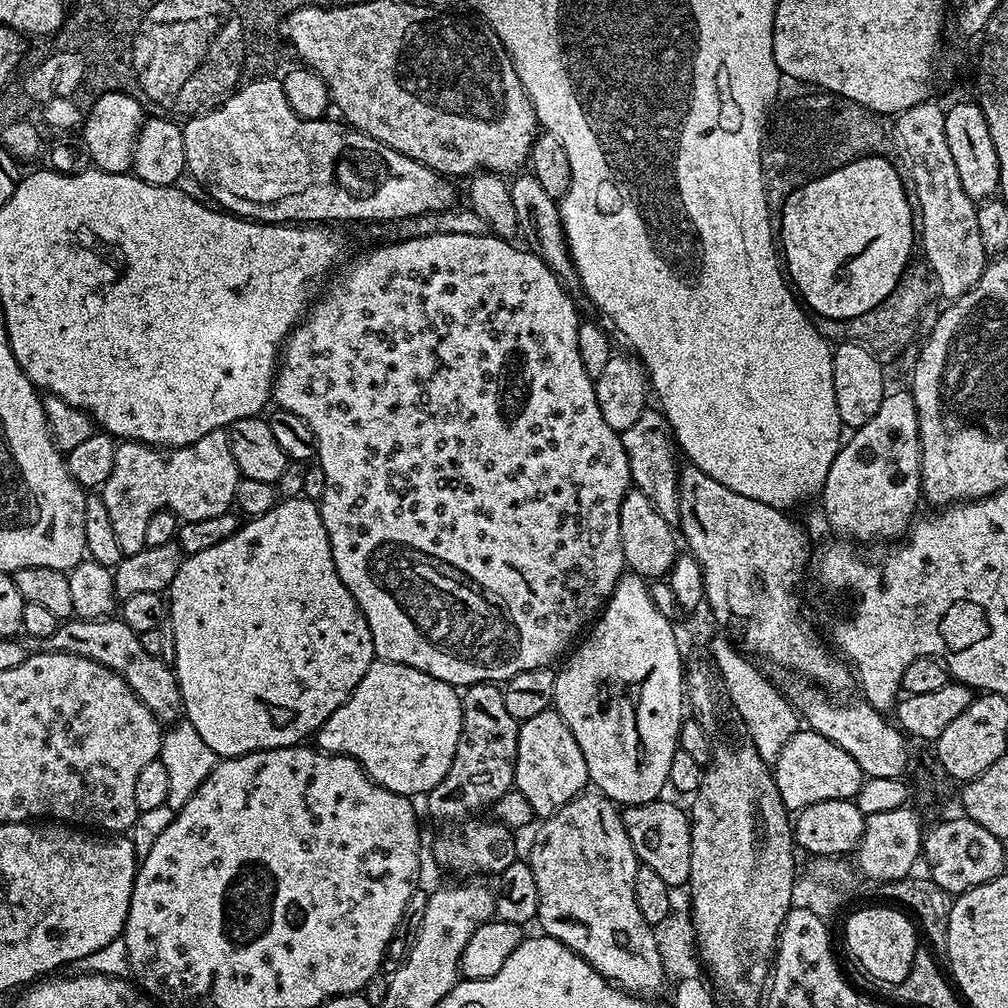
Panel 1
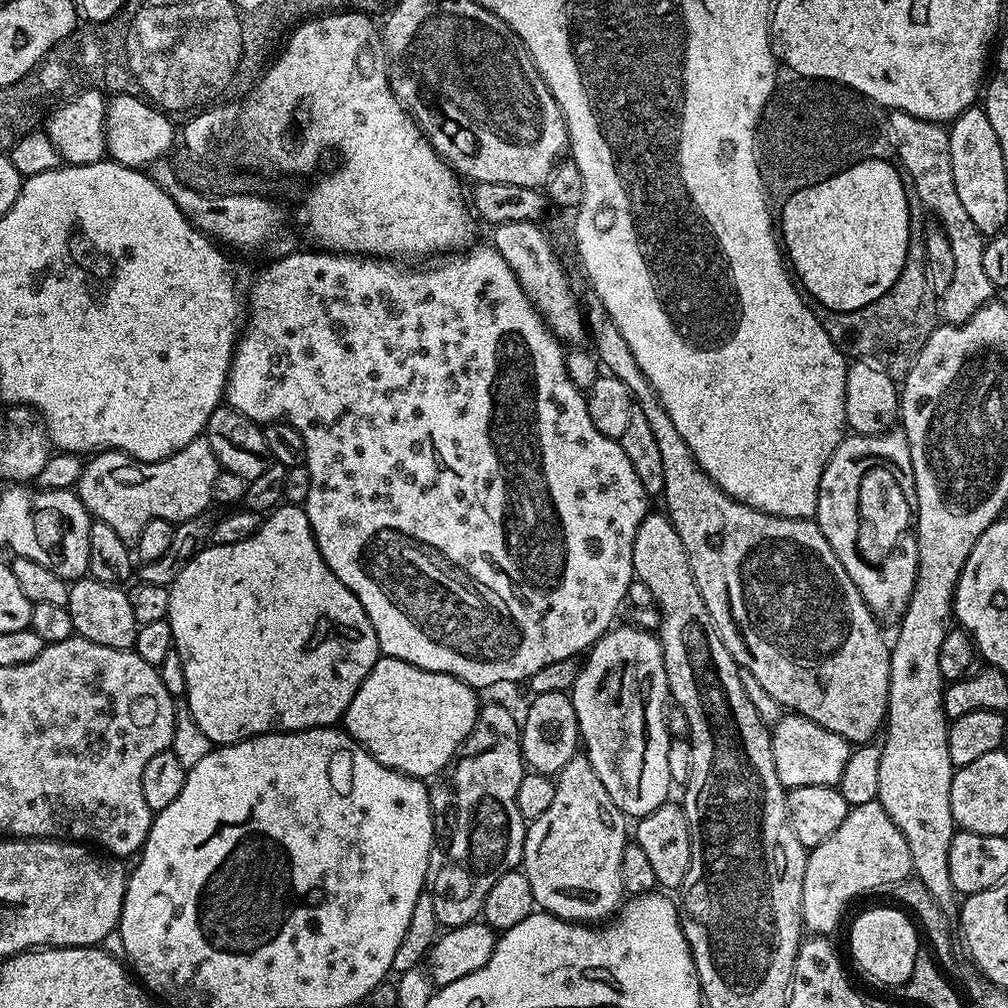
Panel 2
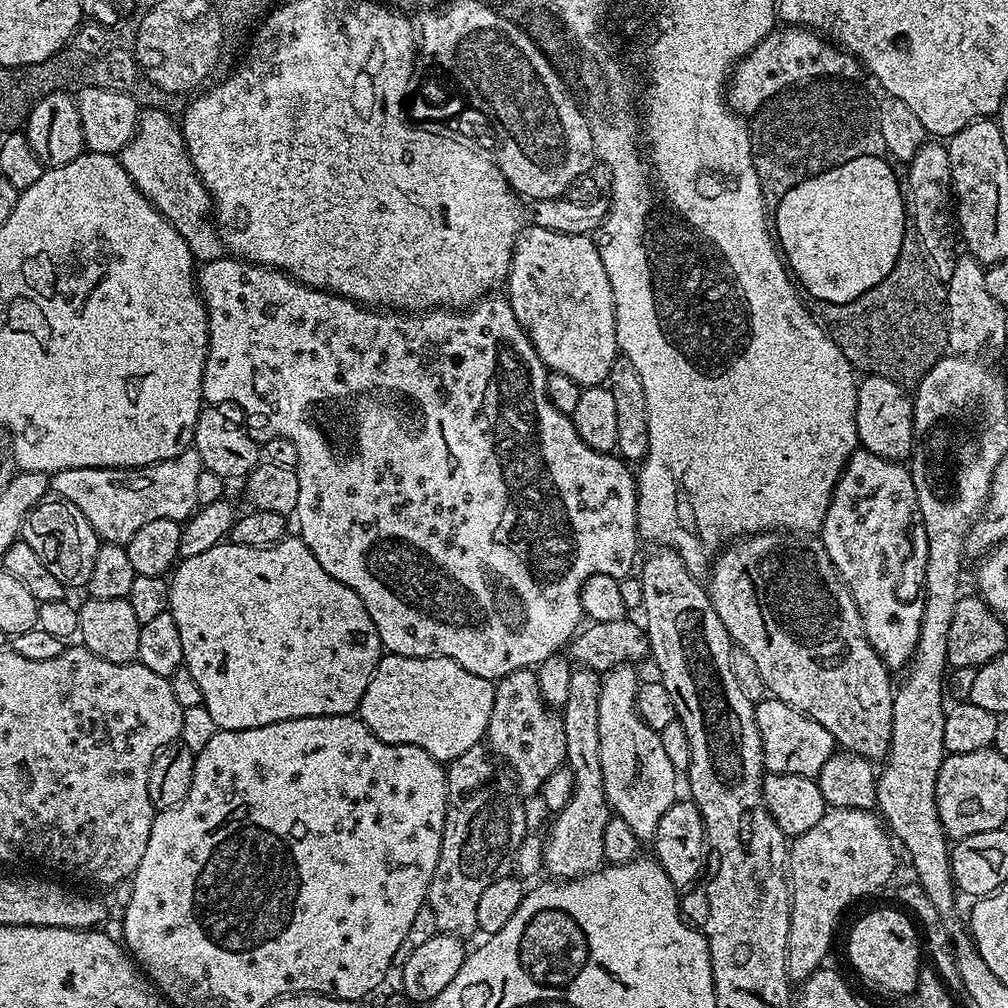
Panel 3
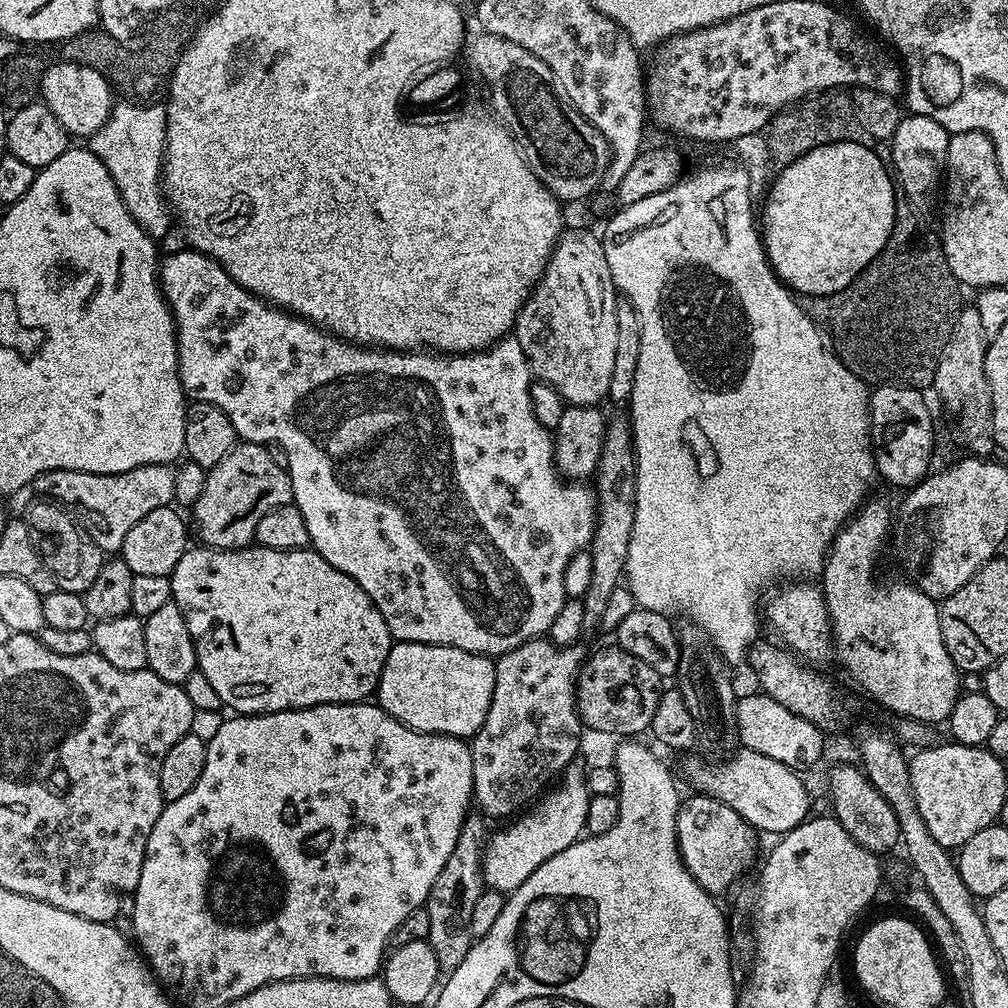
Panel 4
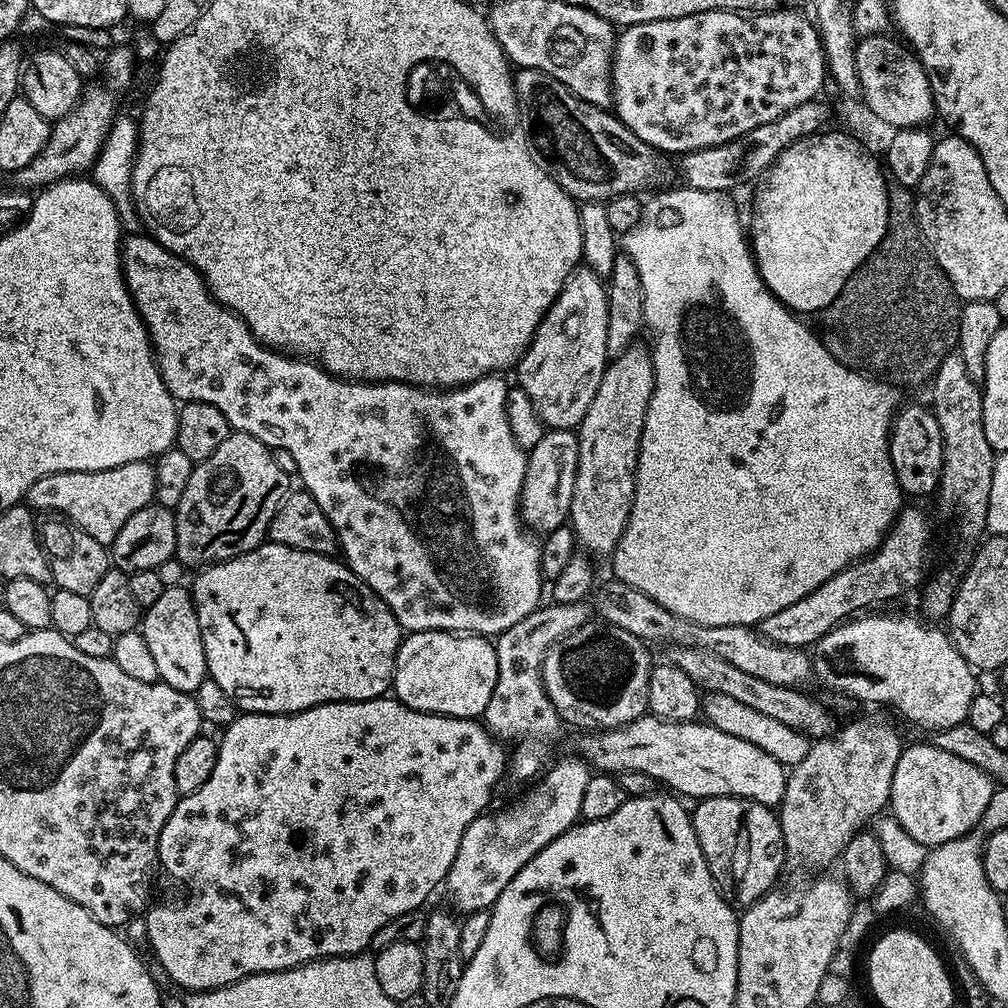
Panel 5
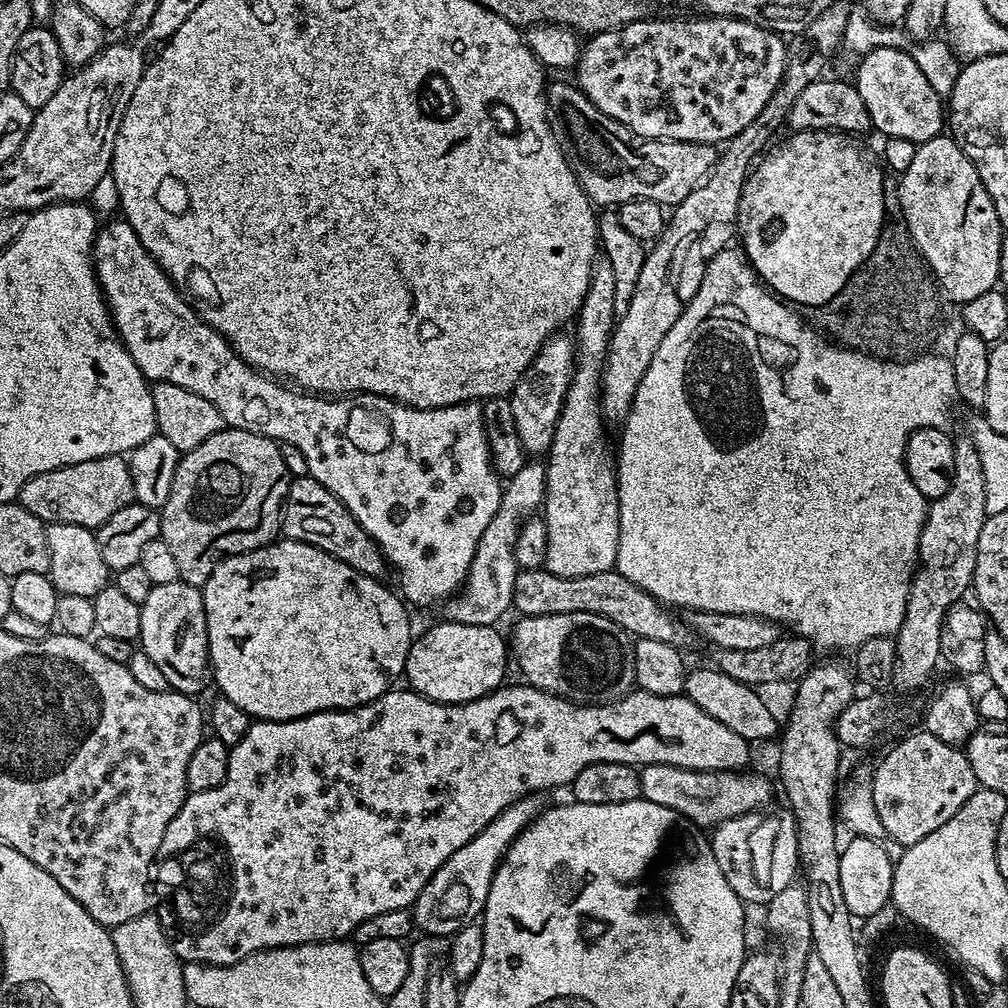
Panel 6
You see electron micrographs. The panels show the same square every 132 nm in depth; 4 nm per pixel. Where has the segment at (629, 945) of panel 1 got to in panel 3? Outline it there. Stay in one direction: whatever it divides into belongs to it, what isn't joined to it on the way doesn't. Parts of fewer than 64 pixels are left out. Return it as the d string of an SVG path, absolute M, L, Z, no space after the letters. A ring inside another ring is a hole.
M577 667L570 678L570 694L559 718L565 730L566 766L573 772L574 784L564 809L555 813L552 829L544 840L544 868L549 877L575 880L589 876L605 863L602 834L610 815L610 801L604 793L602 742L598 738L598 698L602 692L601 673Z

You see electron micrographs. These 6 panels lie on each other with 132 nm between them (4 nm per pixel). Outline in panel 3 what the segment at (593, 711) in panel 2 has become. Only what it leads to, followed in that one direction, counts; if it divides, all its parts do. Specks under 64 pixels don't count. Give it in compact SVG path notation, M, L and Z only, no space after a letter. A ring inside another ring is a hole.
M621 666L612 669L601 679L602 692L598 698L598 738L602 742L602 778L604 793L609 801L622 810L630 830L642 842L651 841L658 830L658 822L666 810L678 799L676 779L678 773L666 758L666 749L655 732L640 717L636 693L642 687L642 680L636 677L637 669Z

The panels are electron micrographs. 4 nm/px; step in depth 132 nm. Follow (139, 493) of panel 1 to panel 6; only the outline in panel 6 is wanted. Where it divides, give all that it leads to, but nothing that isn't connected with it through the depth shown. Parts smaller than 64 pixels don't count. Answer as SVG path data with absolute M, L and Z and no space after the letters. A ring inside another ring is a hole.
M103 456L58 470L46 470L46 474L30 478L18 497L20 507L30 510L30 514L43 520L45 525L77 524L93 530L102 527L133 500L132 471L124 456Z

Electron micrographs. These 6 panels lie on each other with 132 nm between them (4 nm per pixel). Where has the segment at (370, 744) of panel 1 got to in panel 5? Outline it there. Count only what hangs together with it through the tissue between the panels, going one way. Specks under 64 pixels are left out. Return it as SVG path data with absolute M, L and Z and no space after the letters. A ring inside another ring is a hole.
M408 632L396 651L391 691L401 704L419 712L470 720L483 717L498 679L495 643L486 636L459 632Z

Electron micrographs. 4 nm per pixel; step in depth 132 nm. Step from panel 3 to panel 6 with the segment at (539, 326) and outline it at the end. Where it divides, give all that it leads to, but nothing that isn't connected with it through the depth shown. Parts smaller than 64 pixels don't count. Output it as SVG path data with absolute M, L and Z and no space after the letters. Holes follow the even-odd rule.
M557 334L551 336L540 348L540 353L534 362L518 378L510 393L510 407L514 409L514 422L518 425L518 438L522 438L522 446L529 457L536 458L539 454L547 453L554 442L554 430L558 426L558 418L562 414L564 399L568 396L568 389L572 387L574 369L578 364L578 348L571 335Z

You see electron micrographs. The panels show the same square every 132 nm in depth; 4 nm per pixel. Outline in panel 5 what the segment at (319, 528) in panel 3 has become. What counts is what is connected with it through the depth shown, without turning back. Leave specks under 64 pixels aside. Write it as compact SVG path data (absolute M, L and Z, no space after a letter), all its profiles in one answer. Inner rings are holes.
M128 234L123 237L120 245L120 265L124 271L124 284L128 287L128 293L132 295L132 303L136 305L137 312L140 313L140 318L143 320L144 325L148 328L148 337L152 340L152 350L156 358L156 365L160 368L160 377L163 378L164 384L168 388L168 393L180 402L195 402L197 404L209 404L210 406L218 406L218 410L222 410L222 414L228 419L229 429L237 432L245 432L254 438L258 438L264 444L268 445L273 450L285 452L286 455L292 459L292 464L296 467L296 472L300 475L303 491L308 492L314 498L314 502L318 502L318 506L322 510L322 514L326 514L326 518L332 524L332 531L336 533L336 542L339 551L344 551L342 555L343 563L347 564L348 568L362 581L369 590L371 590L376 597L384 603L392 611L394 618L400 623L401 629L408 632L425 632L426 630L438 630L439 632L459 632L461 634L471 634L473 636L486 636L489 638L496 638L501 632L510 629L510 626L519 622L522 618L526 618L528 614L534 611L541 603L540 599L540 583L542 577L540 575L540 550L541 545L538 540L535 540L533 533L522 523L520 518L520 491L522 490L522 482L526 474L526 466L528 465L528 457L525 449L518 446L518 442L514 442L514 434L510 434L509 423L506 422L506 394L509 390L509 385L504 384L504 376L500 374L493 374L490 376L483 376L469 384L463 384L461 388L450 388L447 390L433 390L431 388L422 388L415 384L394 384L391 382L353 382L348 378L341 378L332 375L331 372L324 371L319 363L313 362L308 358L297 358L292 354L285 354L283 351L275 348L267 347L260 343L259 340L253 336L248 328L248 325L240 319L236 313L223 304L219 304L213 298L212 293L209 292L207 284L204 279L200 277L196 267L193 264L188 264L180 256L176 256L170 250L166 250L161 246L157 240L153 240L147 234Z

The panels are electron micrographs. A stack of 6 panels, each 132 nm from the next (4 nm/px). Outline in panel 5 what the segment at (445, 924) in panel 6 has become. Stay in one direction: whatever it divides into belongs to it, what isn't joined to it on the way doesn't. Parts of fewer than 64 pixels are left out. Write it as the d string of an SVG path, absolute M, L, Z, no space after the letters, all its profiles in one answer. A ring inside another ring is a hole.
M573 754L569 760L560 760L552 766L531 785L533 788L525 796L498 809L493 816L477 816L470 826L466 826L458 854L446 877L451 907L457 913L491 909L502 890L510 886L514 874L518 874L518 870L522 870L538 850L550 846L554 838L570 830L581 819L582 793L586 791L590 775L589 765L579 755Z

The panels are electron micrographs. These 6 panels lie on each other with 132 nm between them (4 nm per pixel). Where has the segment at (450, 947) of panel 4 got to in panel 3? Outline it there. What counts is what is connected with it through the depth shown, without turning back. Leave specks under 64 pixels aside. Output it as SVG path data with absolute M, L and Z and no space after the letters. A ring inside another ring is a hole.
M477 746L466 750L466 754L447 765L446 771L448 809L442 830L440 857L428 887L426 904L434 910L434 922L443 935L469 938L468 936L477 935L478 932L478 901L486 891L486 886L490 886L490 882L494 882L501 873L513 871L516 851L530 832L528 812L524 809L525 801L517 789L513 773L503 763L498 762L497 757L487 747Z

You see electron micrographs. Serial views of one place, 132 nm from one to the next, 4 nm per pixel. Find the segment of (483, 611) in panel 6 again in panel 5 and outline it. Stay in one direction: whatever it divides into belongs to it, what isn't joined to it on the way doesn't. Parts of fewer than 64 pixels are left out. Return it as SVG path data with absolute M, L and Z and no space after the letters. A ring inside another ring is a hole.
M553 428L545 431L542 442L527 453L528 465L520 491L520 518L529 529L541 528L541 533L565 527L569 519L570 502L574 498L574 478L578 470L577 433Z

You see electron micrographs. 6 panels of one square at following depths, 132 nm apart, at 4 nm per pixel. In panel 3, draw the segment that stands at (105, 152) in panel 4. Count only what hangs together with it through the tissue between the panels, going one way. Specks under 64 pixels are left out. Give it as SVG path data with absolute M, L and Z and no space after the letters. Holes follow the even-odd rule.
M145 107L139 113L136 133L119 152L118 159L137 190L163 214L174 230L182 234L182 238L186 238L193 260L219 260L226 249L220 231L216 229L212 196L190 162L181 125L169 121L171 114L163 107Z

